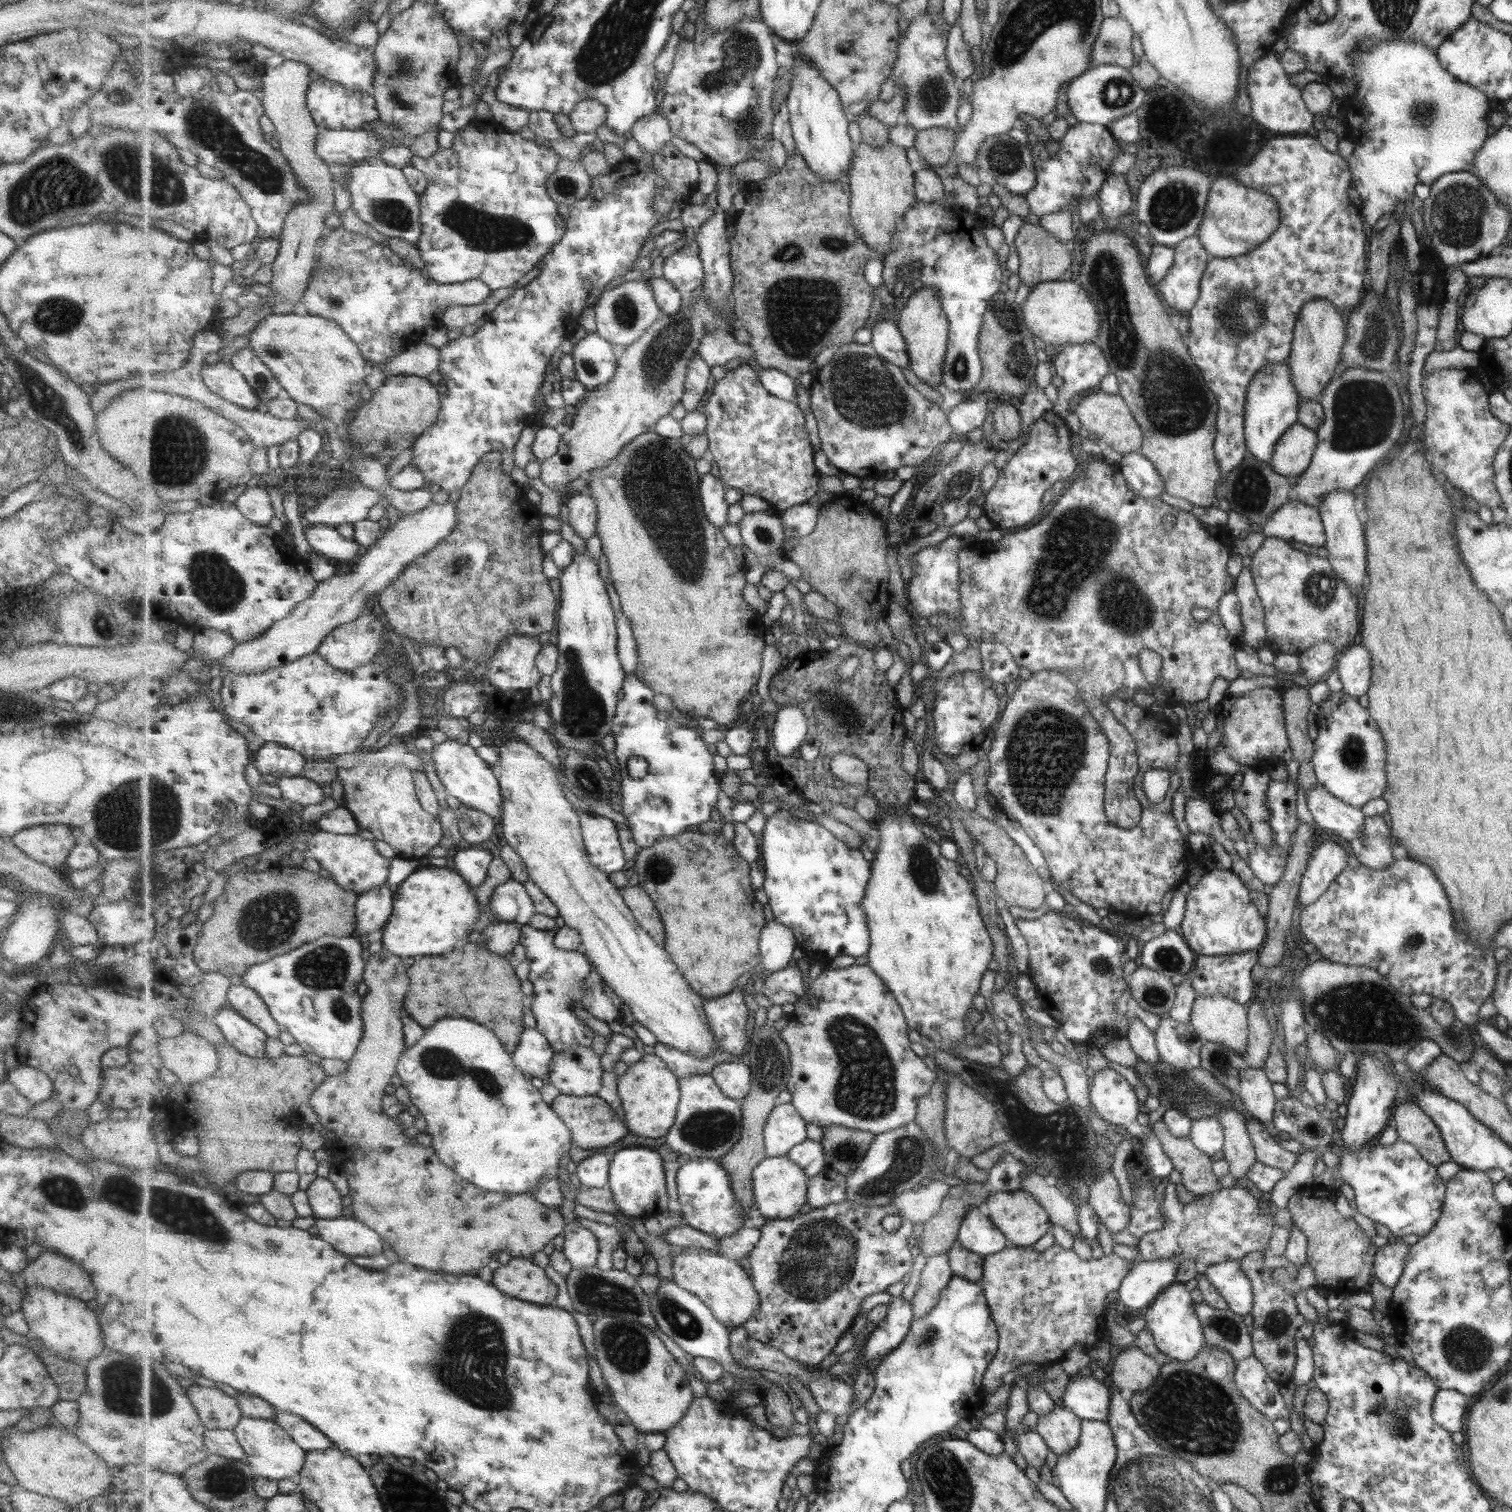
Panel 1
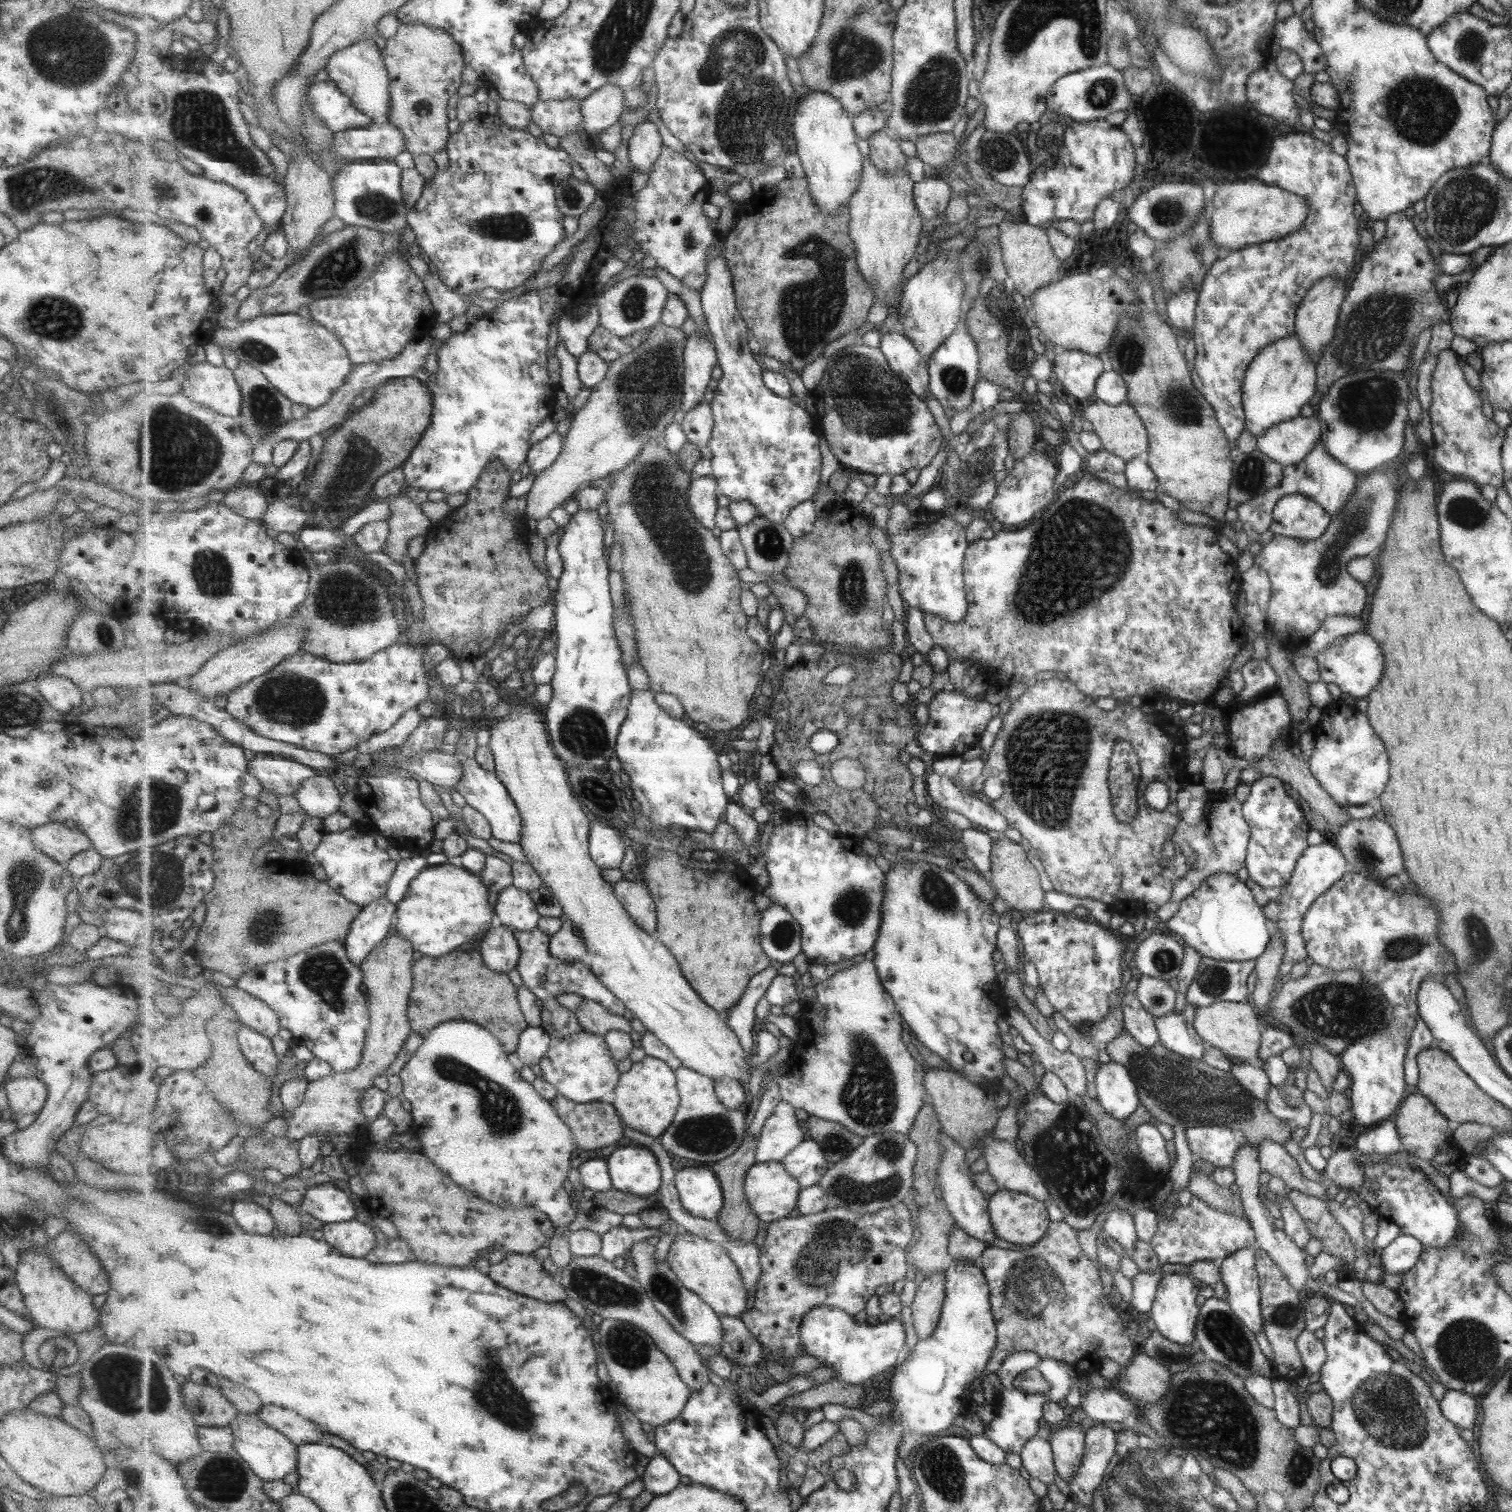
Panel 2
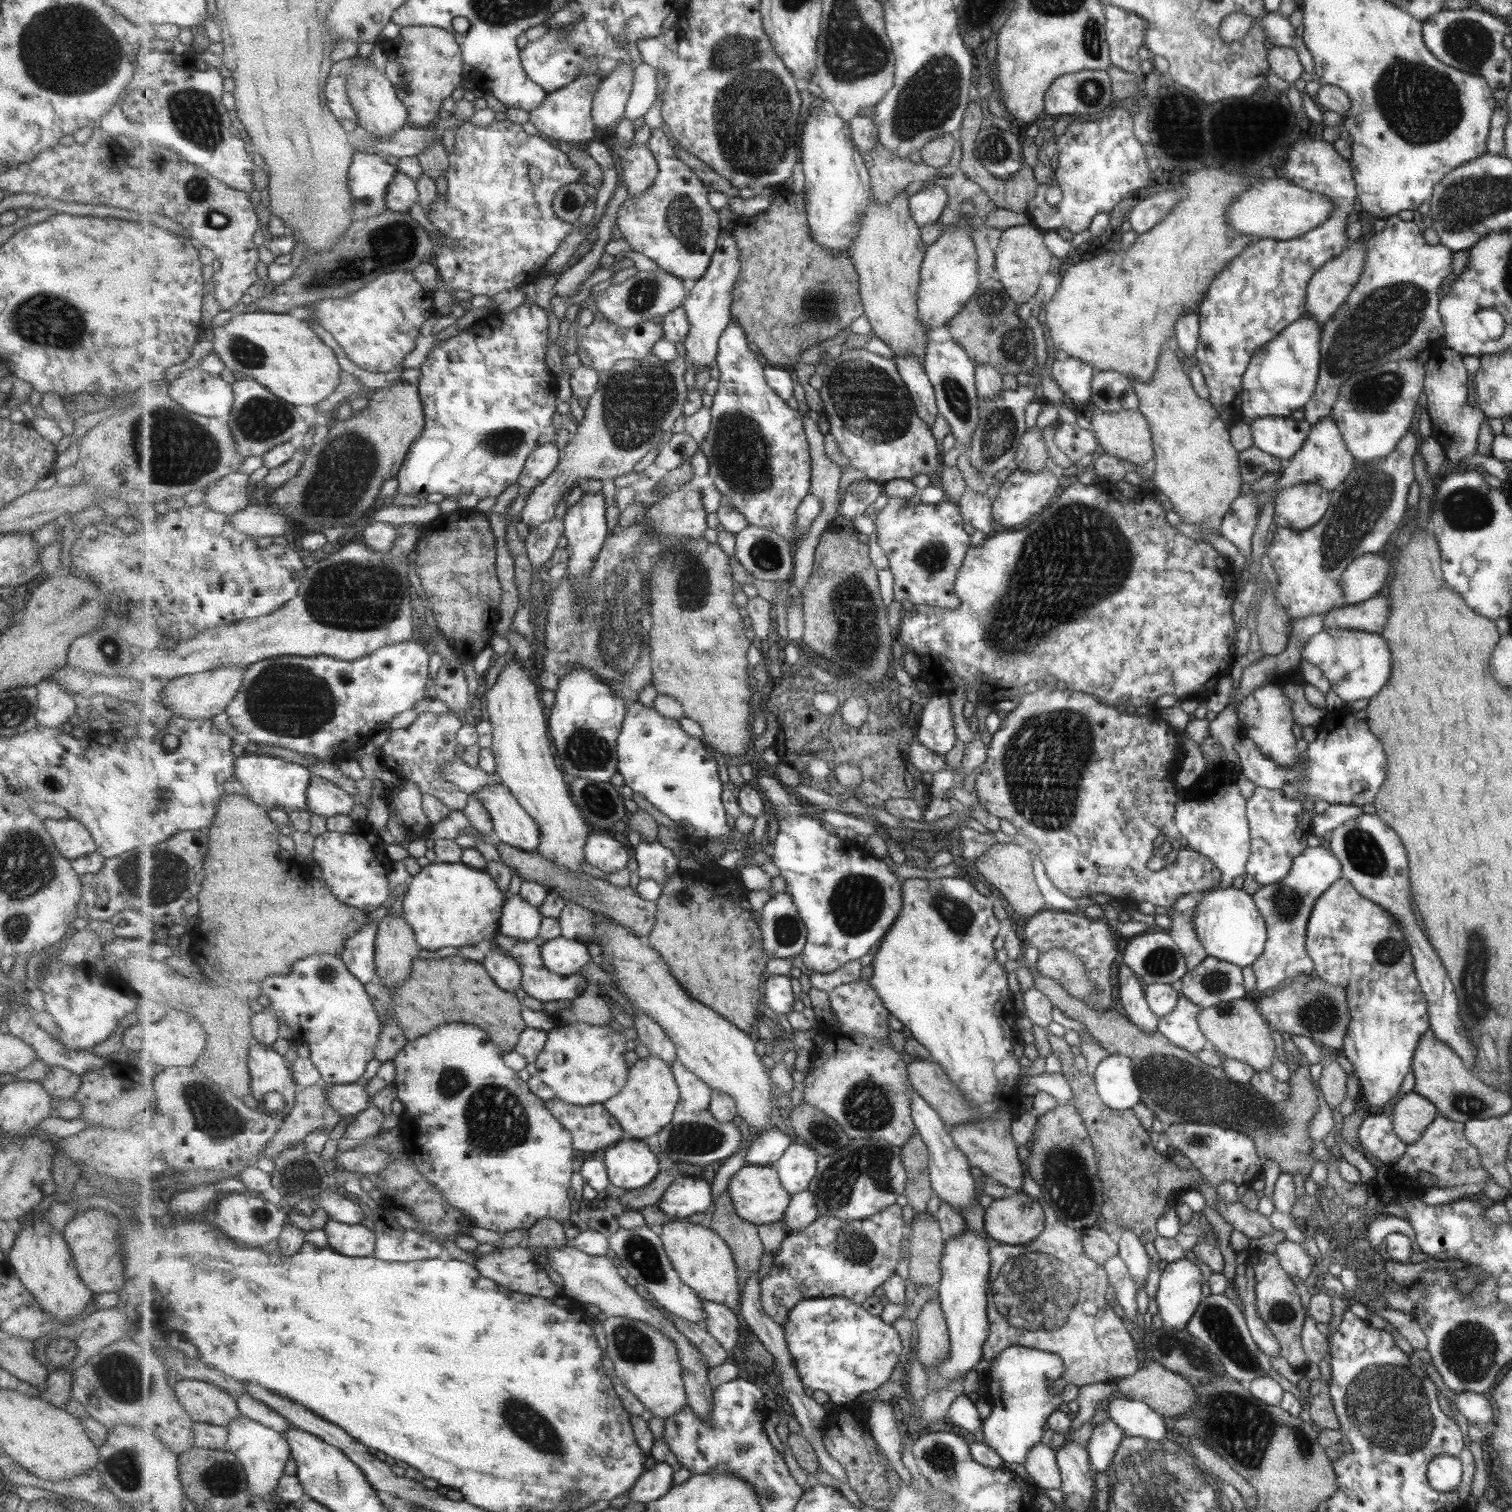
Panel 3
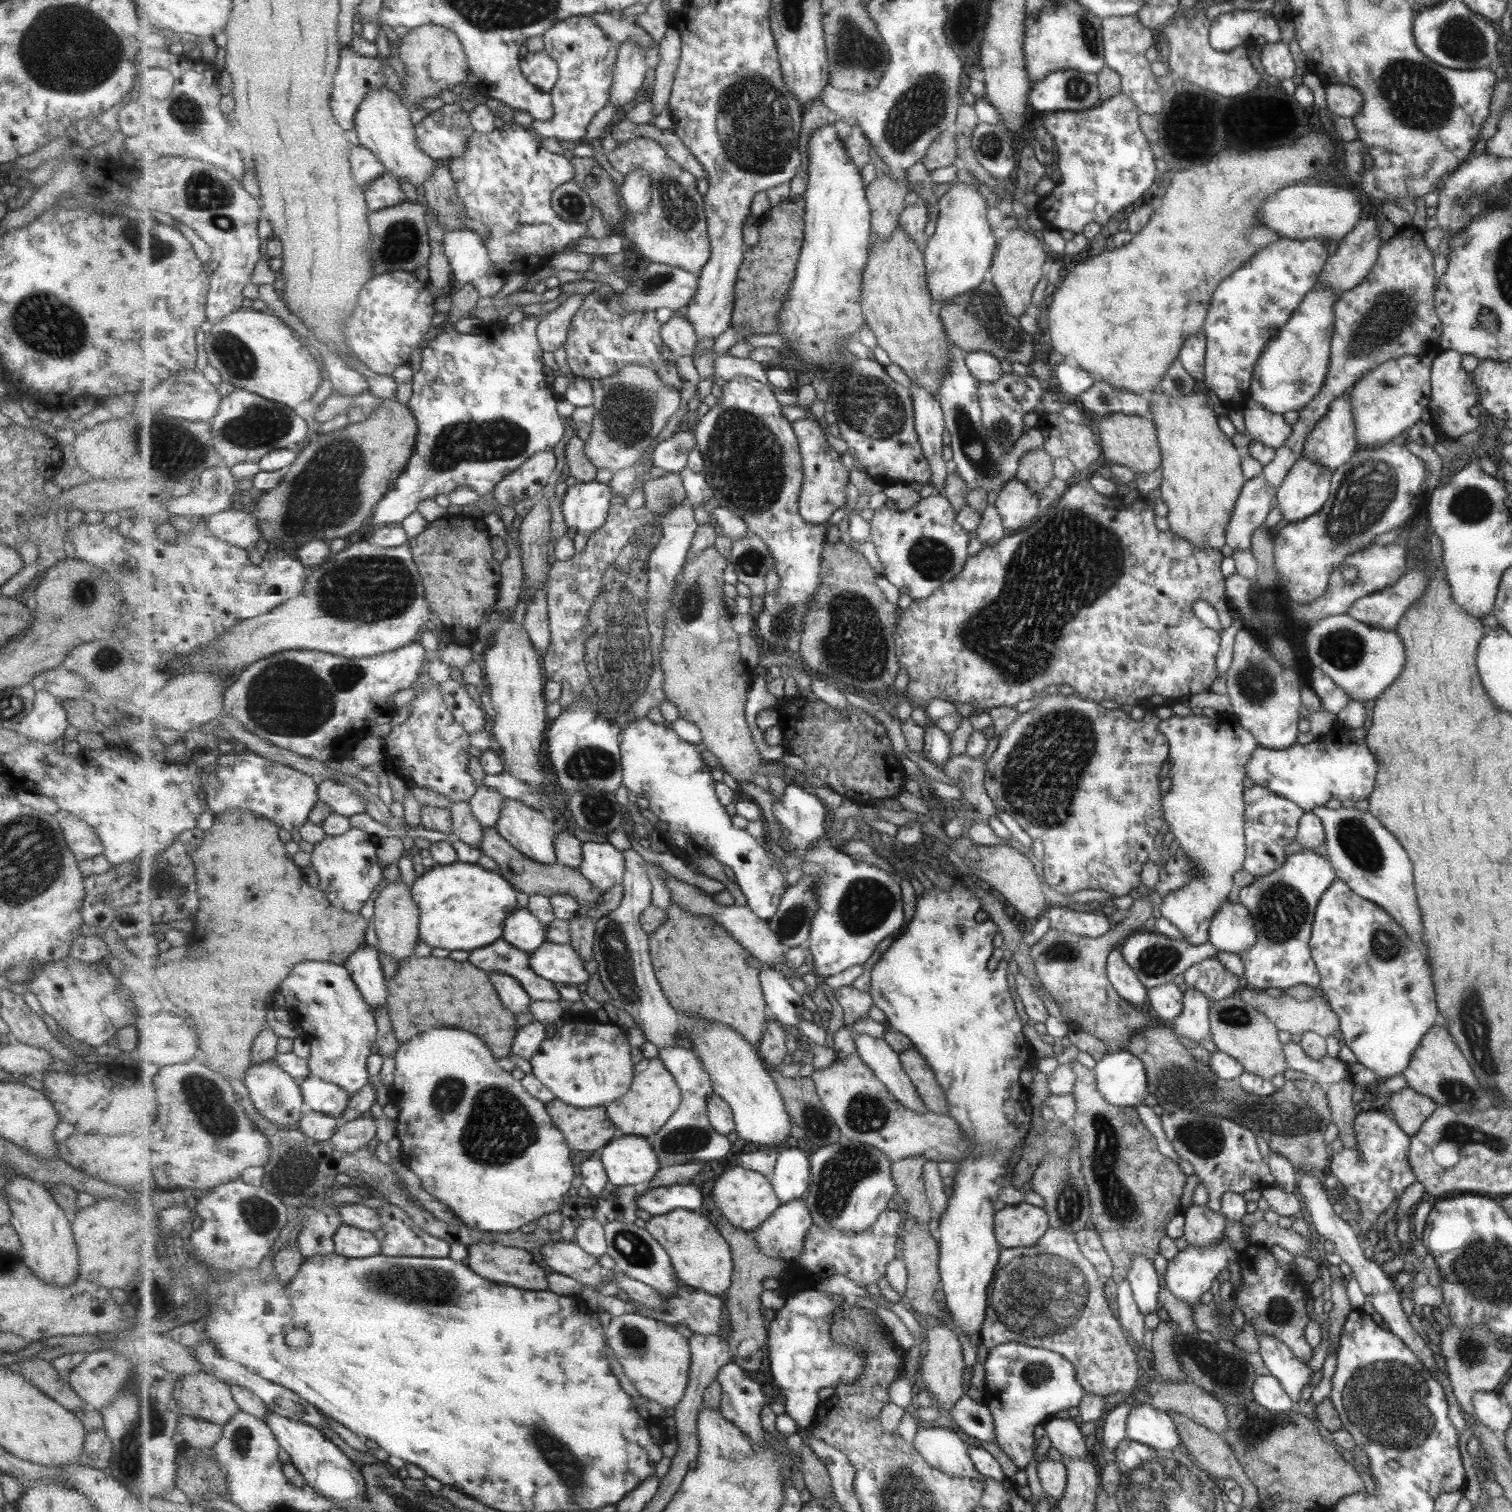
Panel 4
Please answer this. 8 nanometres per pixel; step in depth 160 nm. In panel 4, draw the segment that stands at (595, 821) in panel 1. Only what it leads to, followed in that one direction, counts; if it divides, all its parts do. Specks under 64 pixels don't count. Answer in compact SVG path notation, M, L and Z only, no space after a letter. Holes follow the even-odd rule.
M587 842L583 844L583 864L581 874L601 893L624 882L626 865L625 855L613 844Z

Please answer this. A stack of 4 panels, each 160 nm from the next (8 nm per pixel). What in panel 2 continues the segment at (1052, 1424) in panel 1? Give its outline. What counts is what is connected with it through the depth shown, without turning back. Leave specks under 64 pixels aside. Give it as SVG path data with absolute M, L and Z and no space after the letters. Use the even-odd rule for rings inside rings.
M1068 1423L1052 1428L1047 1442L1052 1451L1054 1470L1066 1483L1072 1480L1084 1457L1084 1432L1080 1423Z

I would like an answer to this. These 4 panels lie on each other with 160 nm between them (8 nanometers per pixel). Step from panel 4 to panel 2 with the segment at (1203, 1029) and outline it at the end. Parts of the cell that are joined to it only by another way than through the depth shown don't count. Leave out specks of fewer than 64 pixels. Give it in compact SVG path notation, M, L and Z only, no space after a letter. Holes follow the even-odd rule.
M1185 1003L1180 1012L1164 1014L1154 1018L1158 1041L1165 1045L1169 1052L1174 1052L1185 1059L1202 1058L1206 1044L1197 1036L1193 1028L1196 1007Z

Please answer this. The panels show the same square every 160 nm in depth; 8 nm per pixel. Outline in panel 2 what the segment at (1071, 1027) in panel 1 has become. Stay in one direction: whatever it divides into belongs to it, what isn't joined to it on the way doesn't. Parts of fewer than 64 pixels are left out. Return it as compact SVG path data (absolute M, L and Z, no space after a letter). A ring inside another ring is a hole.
M1053 910L1040 911L1031 918L1017 917L1013 921L1013 927L1020 940L1023 956L1031 961L1037 970L1038 985L1054 1008L1055 1016L1062 1017L1071 1026L1077 1024L1077 1027L1084 1024L1092 1025L1102 1020L1101 1016L1105 1016L1107 1012L1107 996L1121 986L1121 942L1097 924L1067 918L1063 913Z

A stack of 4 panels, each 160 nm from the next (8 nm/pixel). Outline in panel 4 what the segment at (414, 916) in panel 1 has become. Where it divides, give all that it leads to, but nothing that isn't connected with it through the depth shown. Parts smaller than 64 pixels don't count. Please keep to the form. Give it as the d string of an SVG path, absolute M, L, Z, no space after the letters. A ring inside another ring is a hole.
M436 864L411 885L420 910L420 938L433 948L474 951L504 936L505 921L519 909L516 887L503 875L477 864Z

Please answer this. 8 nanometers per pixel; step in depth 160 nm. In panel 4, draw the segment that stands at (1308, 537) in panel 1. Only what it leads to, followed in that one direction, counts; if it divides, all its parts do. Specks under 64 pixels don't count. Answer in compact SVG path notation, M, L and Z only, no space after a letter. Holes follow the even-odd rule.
M1300 455L1292 468L1285 474L1284 481L1277 488L1276 504L1270 507L1263 524L1275 526L1275 524L1279 524L1281 519L1291 523L1311 517L1328 500L1331 493L1331 476L1332 472L1327 467L1324 467L1321 463L1314 463L1305 455Z

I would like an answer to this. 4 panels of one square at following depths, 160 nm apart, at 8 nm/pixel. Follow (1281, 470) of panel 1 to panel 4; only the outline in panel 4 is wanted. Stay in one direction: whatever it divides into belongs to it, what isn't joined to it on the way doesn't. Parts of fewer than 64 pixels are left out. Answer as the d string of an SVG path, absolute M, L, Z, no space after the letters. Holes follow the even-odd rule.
M1245 398L1240 405L1243 411L1245 432L1251 440L1266 447L1278 449L1291 434L1291 426L1285 423L1284 416L1261 408L1261 403Z

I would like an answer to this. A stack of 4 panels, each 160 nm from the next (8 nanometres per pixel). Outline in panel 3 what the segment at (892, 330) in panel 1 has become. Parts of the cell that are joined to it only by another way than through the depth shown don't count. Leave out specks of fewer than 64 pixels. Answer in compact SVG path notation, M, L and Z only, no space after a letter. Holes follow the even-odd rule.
M894 356L900 376L909 388L913 401L916 403L917 413L929 427L933 428L940 415L933 384L924 368L915 357Z

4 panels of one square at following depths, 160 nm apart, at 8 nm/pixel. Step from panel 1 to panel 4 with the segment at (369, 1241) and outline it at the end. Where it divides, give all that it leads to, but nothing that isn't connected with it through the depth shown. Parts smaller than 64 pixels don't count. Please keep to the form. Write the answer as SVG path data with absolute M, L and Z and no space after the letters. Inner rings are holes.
M344 1224L336 1234L335 1254L347 1258L367 1258L382 1254L382 1243L373 1231Z

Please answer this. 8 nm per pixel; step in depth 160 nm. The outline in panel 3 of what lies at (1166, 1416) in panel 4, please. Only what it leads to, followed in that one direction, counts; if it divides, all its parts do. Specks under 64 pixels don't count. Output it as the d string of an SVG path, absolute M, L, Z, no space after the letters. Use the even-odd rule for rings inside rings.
M1118 1395L1108 1404L1107 1417L1123 1430L1123 1436L1146 1438L1151 1443L1169 1439L1167 1419L1144 1402Z

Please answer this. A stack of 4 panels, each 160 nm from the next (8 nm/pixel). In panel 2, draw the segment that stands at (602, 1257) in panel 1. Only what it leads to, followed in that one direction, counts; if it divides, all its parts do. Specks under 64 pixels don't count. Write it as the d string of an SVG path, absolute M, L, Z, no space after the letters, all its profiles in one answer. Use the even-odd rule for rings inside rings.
M622 1225L607 1234L601 1234L603 1239L601 1256L611 1262L619 1256L626 1257L636 1242L658 1235L662 1229L665 1233L668 1231L665 1226L662 1228L629 1229Z

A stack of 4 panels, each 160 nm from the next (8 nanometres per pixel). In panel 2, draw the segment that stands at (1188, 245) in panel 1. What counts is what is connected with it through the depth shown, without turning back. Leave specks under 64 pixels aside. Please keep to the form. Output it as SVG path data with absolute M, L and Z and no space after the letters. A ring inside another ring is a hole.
M1182 290L1166 301L1168 322L1183 337L1192 334L1197 297L1198 291Z

